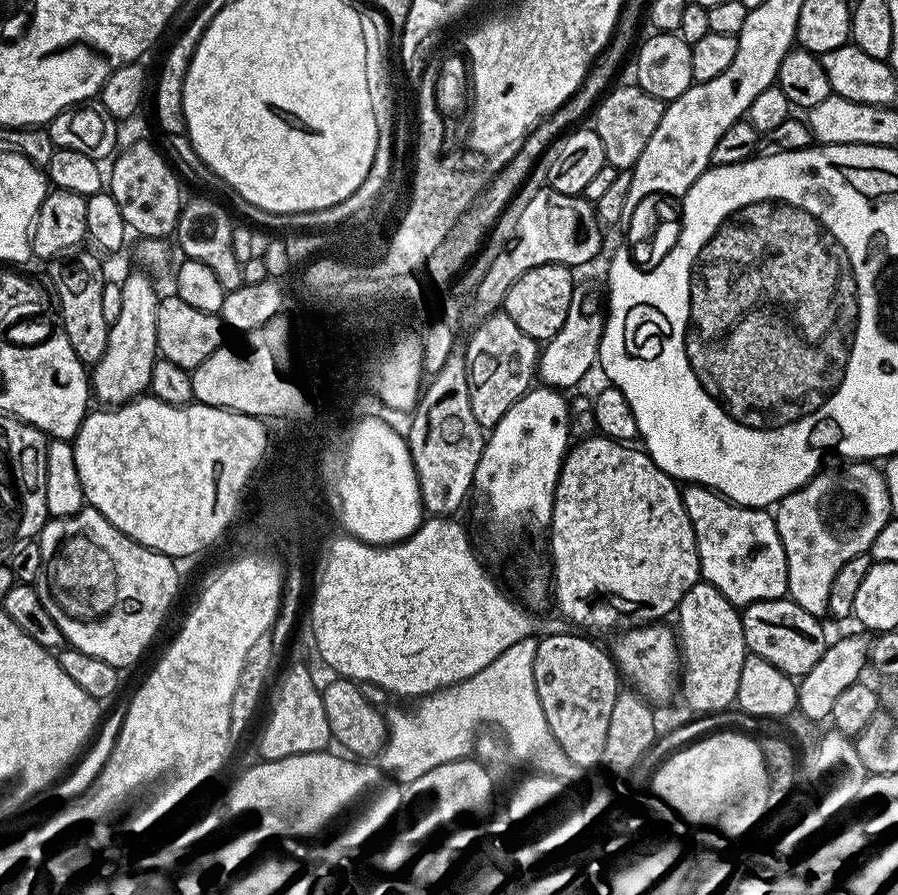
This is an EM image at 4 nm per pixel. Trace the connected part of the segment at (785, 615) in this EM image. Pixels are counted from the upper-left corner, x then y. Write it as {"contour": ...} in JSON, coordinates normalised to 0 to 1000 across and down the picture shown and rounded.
{"contour":[[[850,670],[832,676],[827,680],[829,723],[836,732],[853,735],[866,749],[883,758],[894,758],[918,733],[924,718],[924,711],[918,707],[914,694],[893,677],[881,670]]]}

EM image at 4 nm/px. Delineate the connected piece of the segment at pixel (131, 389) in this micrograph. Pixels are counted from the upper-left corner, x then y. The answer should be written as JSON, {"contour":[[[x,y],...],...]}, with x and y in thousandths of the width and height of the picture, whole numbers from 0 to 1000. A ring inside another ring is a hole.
{"contour":[[[147,304],[134,317],[136,328],[136,346],[131,349],[131,355],[124,362],[120,369],[120,381],[114,400],[105,408],[100,416],[100,434],[112,447],[116,454],[133,454],[150,448],[159,444],[166,437],[169,428],[169,415],[176,401],[174,388],[174,341],[176,330],[174,322],[156,304]]]}

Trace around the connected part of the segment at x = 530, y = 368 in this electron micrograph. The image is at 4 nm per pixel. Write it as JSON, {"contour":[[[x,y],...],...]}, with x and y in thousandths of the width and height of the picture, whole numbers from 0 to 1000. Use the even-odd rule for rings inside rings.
{"contour":[[[553,346],[546,353],[538,354],[535,362],[526,371],[526,377],[521,380],[521,390],[514,393],[517,413],[521,419],[521,445],[523,447],[523,458],[528,460],[528,467],[537,475],[540,480],[546,480],[581,445],[584,439],[589,437],[590,430],[595,425],[595,417],[599,411],[599,384],[591,380],[581,369],[577,369],[572,355],[568,355],[560,346]]]}

